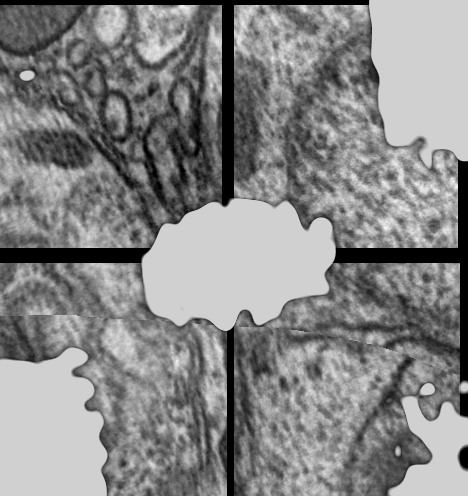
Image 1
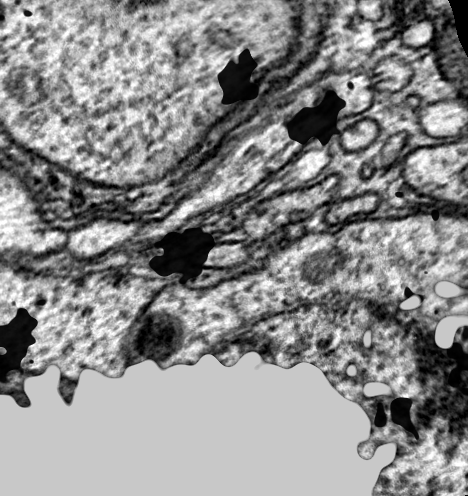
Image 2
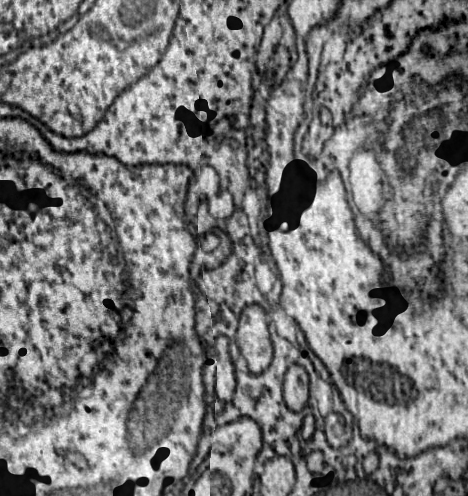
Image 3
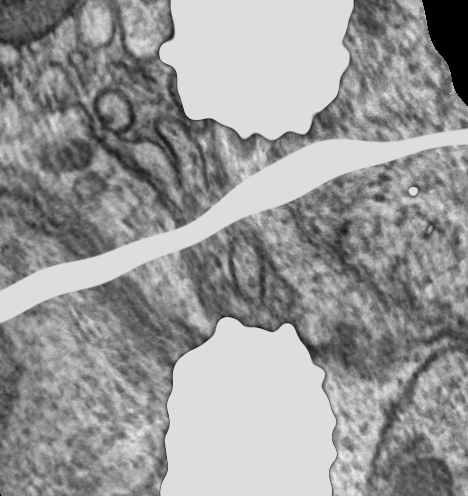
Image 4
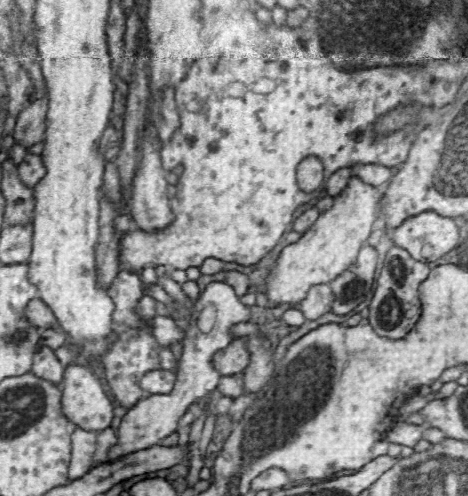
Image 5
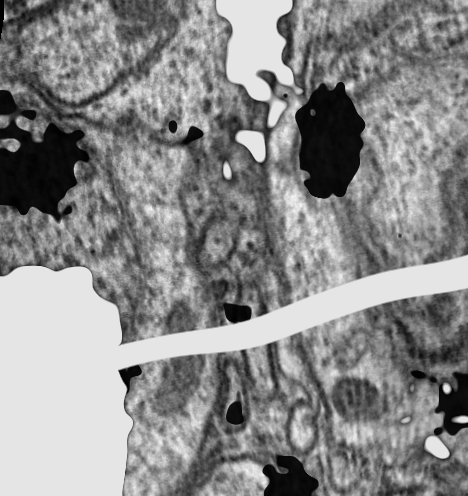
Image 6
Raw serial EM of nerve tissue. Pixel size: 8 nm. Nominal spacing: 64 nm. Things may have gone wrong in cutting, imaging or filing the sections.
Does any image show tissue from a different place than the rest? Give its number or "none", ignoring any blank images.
5

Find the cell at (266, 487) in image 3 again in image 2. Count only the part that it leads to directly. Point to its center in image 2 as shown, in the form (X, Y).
(442, 118)

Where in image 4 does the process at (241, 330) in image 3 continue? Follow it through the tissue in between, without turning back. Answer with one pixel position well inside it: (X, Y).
(190, 165)

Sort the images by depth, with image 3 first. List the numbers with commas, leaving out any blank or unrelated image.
3, 1, 6, 4, 2

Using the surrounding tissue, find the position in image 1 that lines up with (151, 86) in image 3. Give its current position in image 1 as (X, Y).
(361, 411)

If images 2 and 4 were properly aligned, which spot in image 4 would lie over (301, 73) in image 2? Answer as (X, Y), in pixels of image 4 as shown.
(44, 186)

